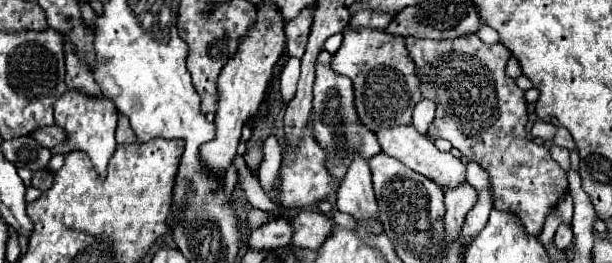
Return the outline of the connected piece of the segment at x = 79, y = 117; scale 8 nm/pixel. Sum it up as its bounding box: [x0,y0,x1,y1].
[52,90,116,176]

